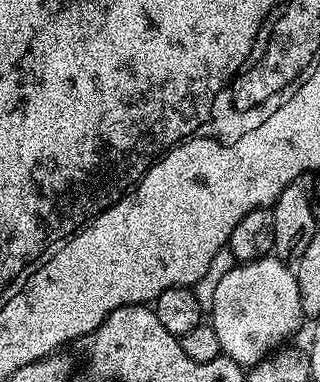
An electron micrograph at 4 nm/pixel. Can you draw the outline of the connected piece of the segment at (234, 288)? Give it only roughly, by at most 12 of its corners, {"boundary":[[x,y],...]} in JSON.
{"boundary":[[238,264],[211,315],[224,355],[260,363],[303,323],[296,271]]}

